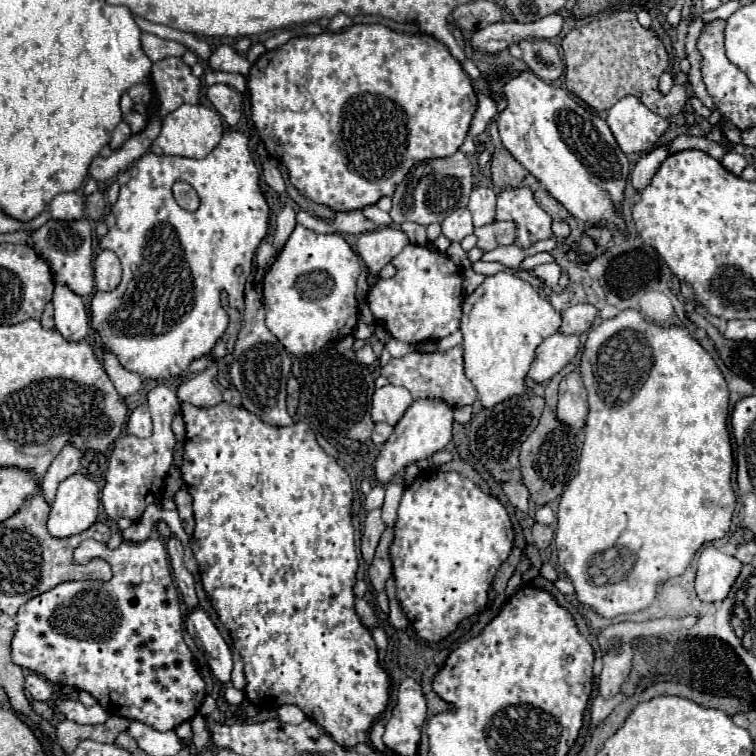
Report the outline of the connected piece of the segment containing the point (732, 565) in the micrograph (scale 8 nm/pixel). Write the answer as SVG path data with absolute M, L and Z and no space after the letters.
M707 544L701 550L699 562L697 562L697 578L695 578L695 590L697 596L703 602L723 602L739 576L741 562L735 556L729 556L715 548L713 544Z

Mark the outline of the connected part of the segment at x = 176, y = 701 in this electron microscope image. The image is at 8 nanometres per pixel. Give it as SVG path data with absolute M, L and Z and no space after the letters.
M85 540L77 550L75 550L75 556L99 556L103 560L109 562L111 570L113 570L113 576L109 582L101 582L101 580L73 580L73 582L63 582L59 586L55 586L53 590L37 596L37 598L31 598L27 604L23 604L19 608L19 614L17 614L17 632L15 632L15 638L13 638L13 662L19 664L21 668L25 670L31 670L31 672L37 672L41 676L45 676L49 682L63 682L63 684L69 684L77 690L85 690L89 692L109 714L113 716L123 716L123 718L129 718L129 720L139 720L139 722L145 722L149 724L151 728L159 730L159 732L167 732L167 730L173 730L175 726L191 720L197 712L199 712L199 706L203 704L203 698L205 698L205 682L195 666L195 656L193 652L189 650L189 646L185 644L183 640L183 616L179 620L179 594L177 594L177 588L173 584L173 578L171 578L171 572L169 572L169 558L167 558L167 548L163 546L161 540L145 540L145 542L121 542L119 548L115 550L109 550L107 544L103 542L95 542L95 540Z

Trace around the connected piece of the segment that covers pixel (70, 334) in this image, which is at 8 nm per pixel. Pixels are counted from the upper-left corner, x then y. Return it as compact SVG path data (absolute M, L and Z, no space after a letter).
M55 286L55 328L67 342L79 342L87 336L89 316L85 312L81 296L73 294L67 286Z

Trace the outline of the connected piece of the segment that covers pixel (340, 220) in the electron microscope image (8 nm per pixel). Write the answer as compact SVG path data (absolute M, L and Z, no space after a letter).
M351 210L351 212L337 212L333 220L333 228L343 234L363 234L375 230L377 224L367 220L361 210Z

